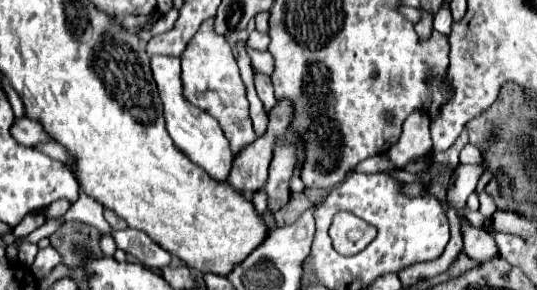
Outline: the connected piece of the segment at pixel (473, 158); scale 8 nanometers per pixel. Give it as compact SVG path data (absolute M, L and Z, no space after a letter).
M468 143L460 152L460 164L481 164L484 161L480 151L471 143Z

